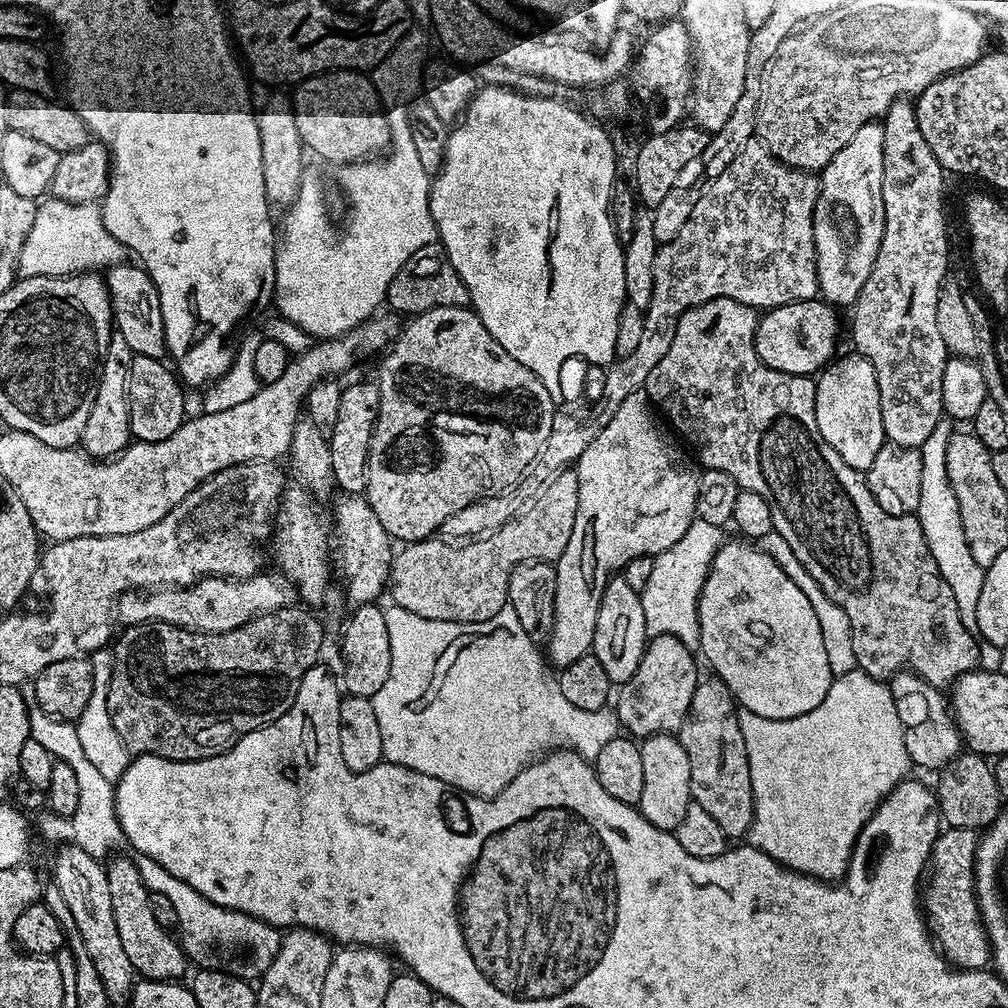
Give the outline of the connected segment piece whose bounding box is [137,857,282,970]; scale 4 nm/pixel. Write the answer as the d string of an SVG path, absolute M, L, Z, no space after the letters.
M148 857L139 859L137 865L148 891L165 894L166 898L173 903L179 920L178 941L187 956L187 961L195 969L212 969L216 966L213 953L217 950L219 942L250 948L255 954L254 962L258 966L257 969L260 970L268 968L270 962L274 962L274 958L278 958L282 939L281 929L267 924L264 920L210 902L204 895L199 894L188 883L182 882L181 879L170 874L153 859Z

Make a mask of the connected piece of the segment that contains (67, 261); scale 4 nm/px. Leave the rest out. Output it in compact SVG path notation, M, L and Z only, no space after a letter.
M53 198L43 203L36 209L30 238L26 238L26 246L22 246L18 269L21 277L74 276L95 268L104 270L125 259L124 244L106 230L103 211L95 203L71 204Z

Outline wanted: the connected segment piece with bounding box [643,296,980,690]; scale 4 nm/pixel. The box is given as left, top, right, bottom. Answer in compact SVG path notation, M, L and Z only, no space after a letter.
M725 296L714 298L710 302L686 310L682 314L682 318L678 318L678 326L674 330L674 342L670 342L670 350L666 350L662 362L658 362L658 366L654 366L654 370L650 370L650 378L646 378L643 391L647 392L649 401L658 409L659 415L685 441L688 439L692 443L691 451L694 456L694 451L696 451L695 459L697 461L700 459L704 468L723 470L726 474L730 474L730 478L734 478L734 482L740 489L754 490L754 494L762 494L762 498L766 498L766 502L770 502L774 530L778 534L782 534L782 538L786 538L786 542L790 542L790 550L794 550L798 562L802 562L802 566L806 566L810 578L814 578L814 582L818 582L818 586L822 586L829 605L846 610L846 618L850 618L850 630L854 634L854 654L859 671L870 674L870 678L875 680L888 682L897 672L907 670L921 676L930 686L941 690L951 689L958 677L965 676L979 665L976 663L980 660L980 648L976 645L977 637L974 635L973 629L967 628L958 614L958 602L954 602L954 590L950 590L950 582L946 582L946 578L942 578L942 570L938 570L934 554L930 554L930 546L926 542L919 519L915 515L886 514L886 510L882 510L882 506L878 506L865 473L859 472L854 466L846 466L846 462L842 462L842 454L838 454L838 450L834 450L834 446L830 446L830 442L826 442L826 438L822 438L822 430L818 430L816 380L811 376L795 376L786 374L782 370L774 370L758 358L756 349L756 327L758 325L760 325L760 316L757 309Z

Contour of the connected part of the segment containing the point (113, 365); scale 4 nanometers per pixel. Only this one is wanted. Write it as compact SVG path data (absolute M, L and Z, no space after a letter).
M113 331L110 346L100 365L100 375L96 381L94 407L90 409L90 418L86 418L86 430L82 430L79 447L93 458L111 458L119 456L133 439L130 430L130 406L128 405L128 379L133 353L126 338Z

